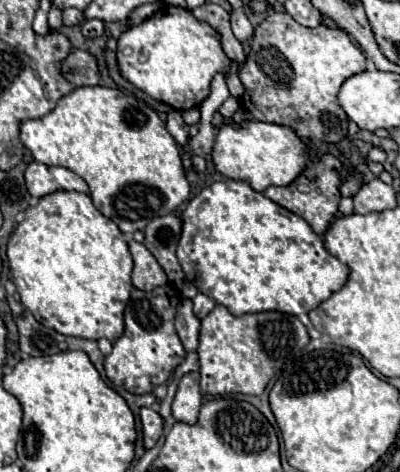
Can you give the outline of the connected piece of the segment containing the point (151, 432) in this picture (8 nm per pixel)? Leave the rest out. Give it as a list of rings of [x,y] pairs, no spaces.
[[[141,408],[141,424],[143,424],[143,440],[145,448],[153,448],[155,442],[163,436],[163,418],[153,408]]]

